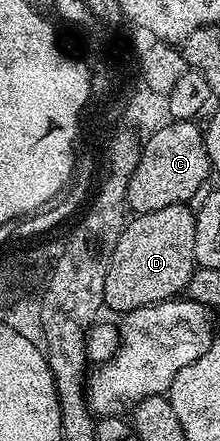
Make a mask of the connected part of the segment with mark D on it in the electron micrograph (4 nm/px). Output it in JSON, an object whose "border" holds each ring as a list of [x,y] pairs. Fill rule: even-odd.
{"border":[[[188,204],[163,207],[159,211],[134,216],[115,243],[115,255],[111,255],[111,267],[107,267],[107,283],[103,283],[104,308],[114,309],[117,315],[135,311],[139,307],[157,305],[160,301],[176,298],[180,291],[188,290],[189,280],[195,268],[195,219],[196,212]]]}

